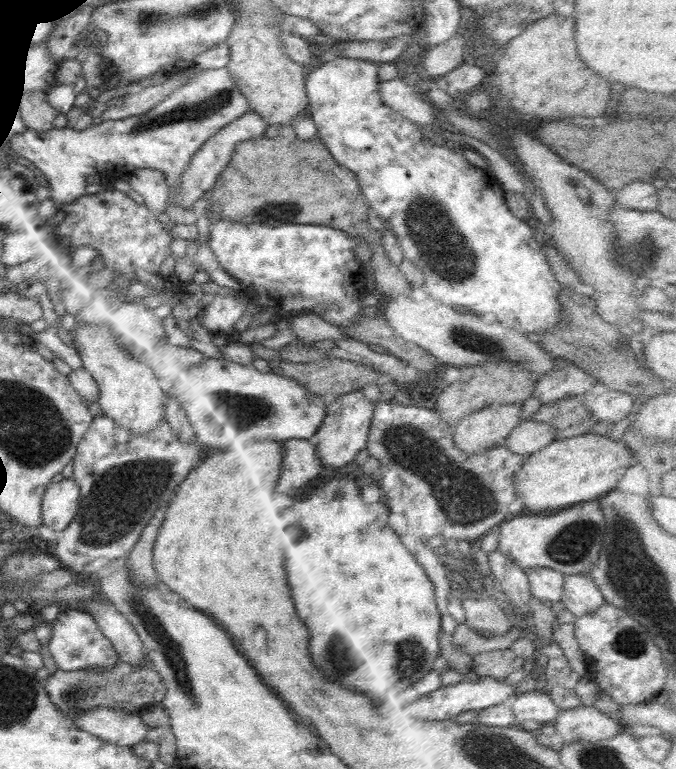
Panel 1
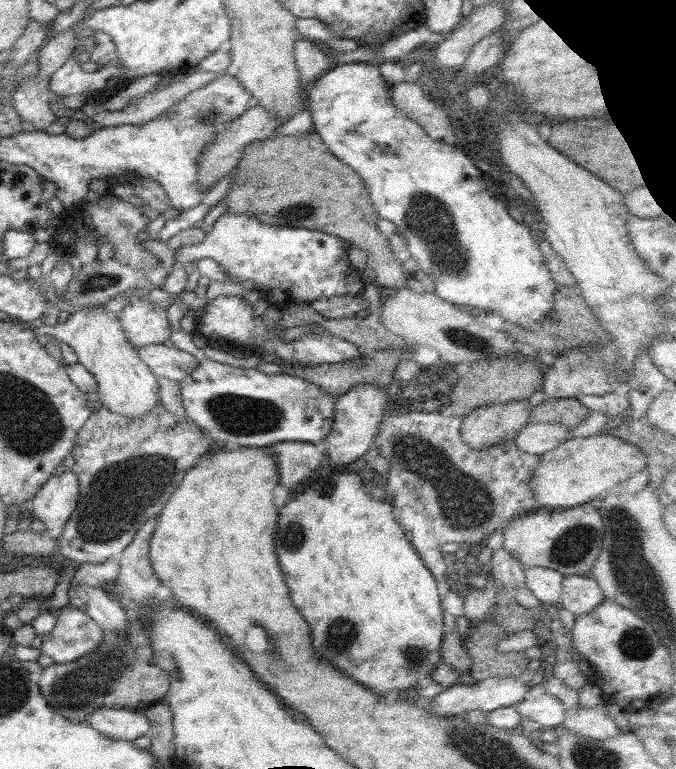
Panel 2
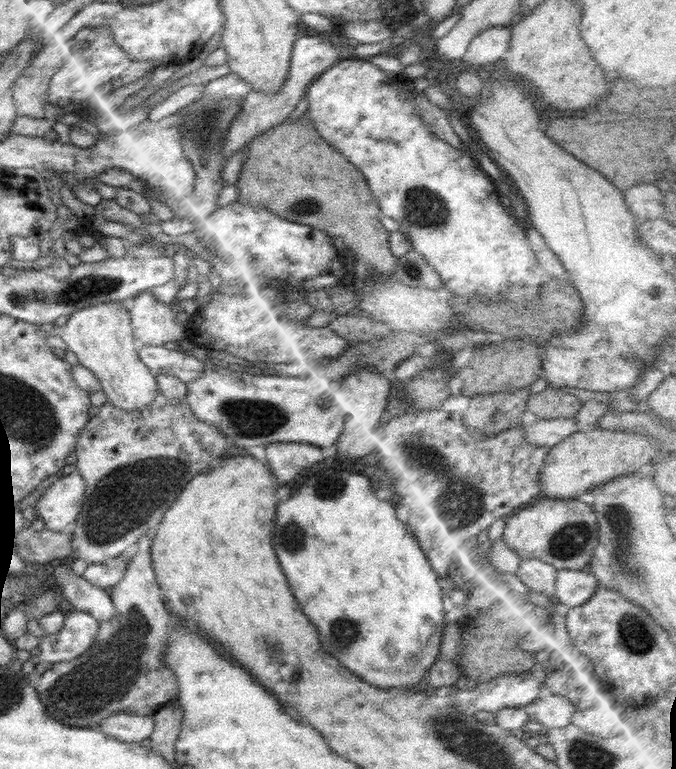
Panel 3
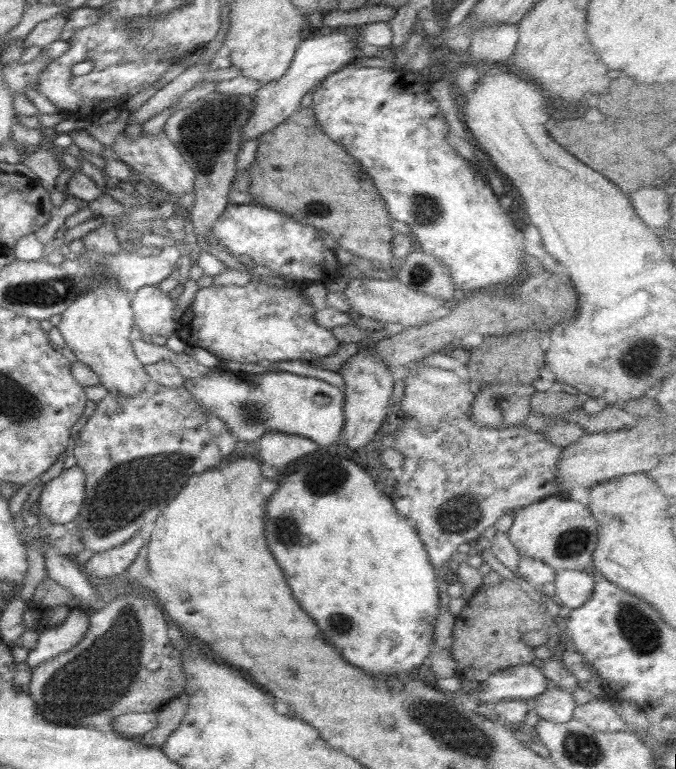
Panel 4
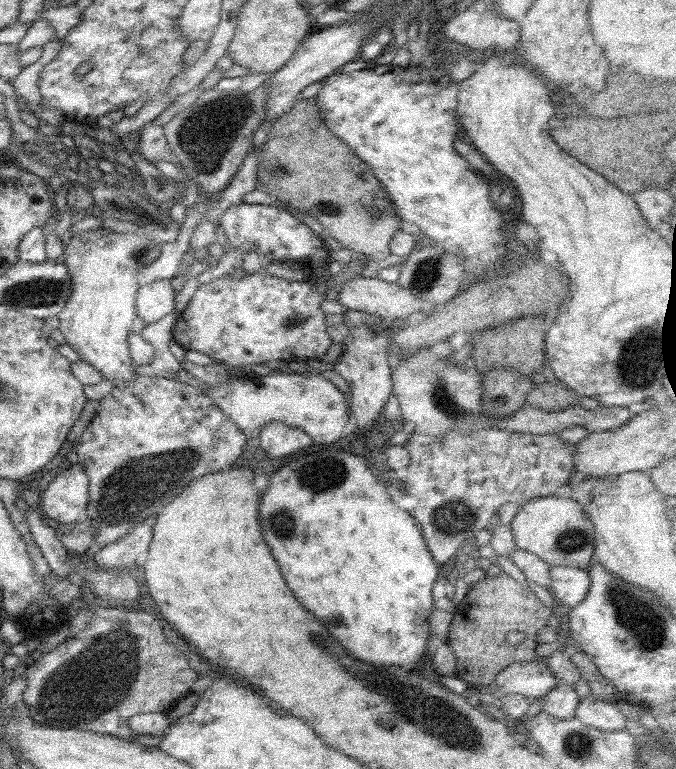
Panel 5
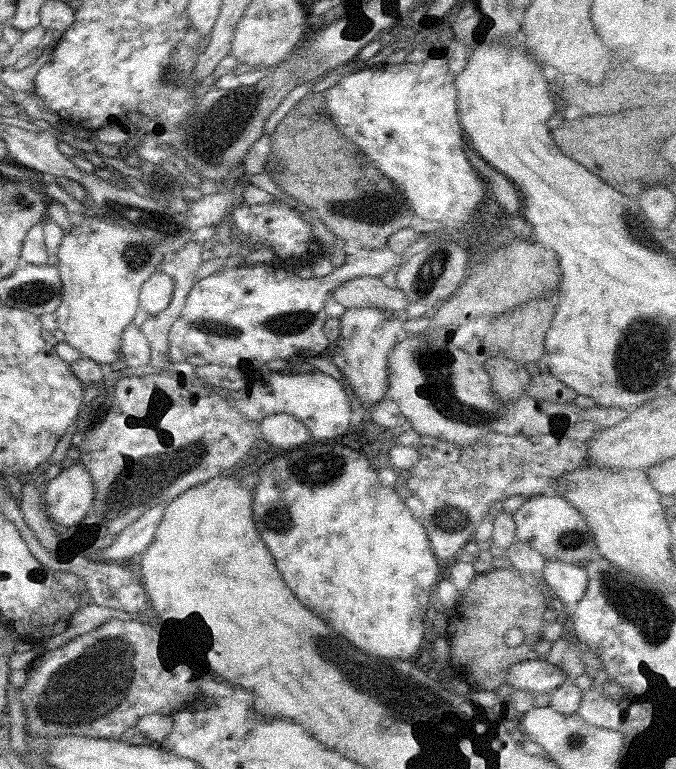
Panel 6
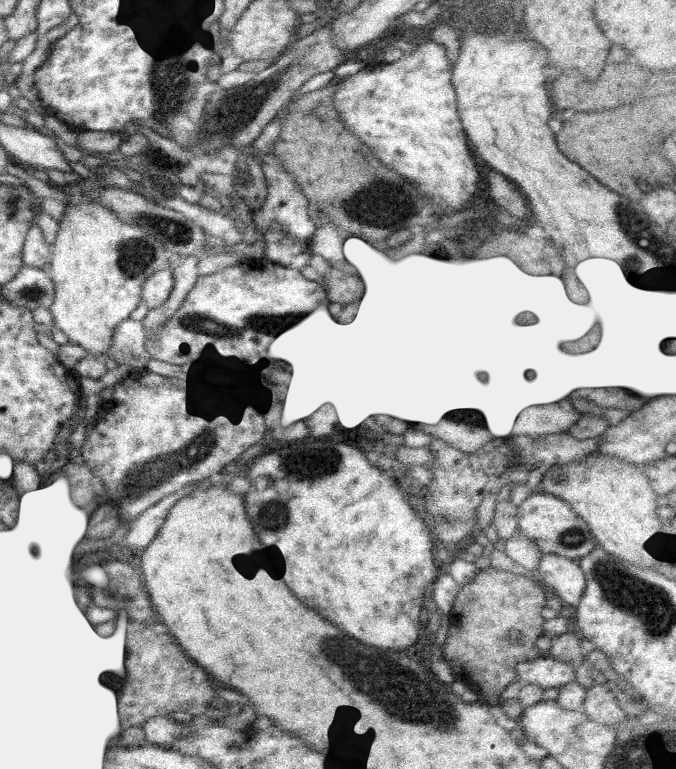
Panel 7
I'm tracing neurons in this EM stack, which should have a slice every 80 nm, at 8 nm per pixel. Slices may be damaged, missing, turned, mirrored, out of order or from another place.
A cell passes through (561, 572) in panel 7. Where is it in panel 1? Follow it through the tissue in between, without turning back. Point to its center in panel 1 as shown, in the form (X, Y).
(580, 597)

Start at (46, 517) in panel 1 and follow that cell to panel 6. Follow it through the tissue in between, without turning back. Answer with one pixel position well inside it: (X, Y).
(68, 497)

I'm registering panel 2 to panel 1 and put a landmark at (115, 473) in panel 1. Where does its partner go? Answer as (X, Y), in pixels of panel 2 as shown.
(112, 469)

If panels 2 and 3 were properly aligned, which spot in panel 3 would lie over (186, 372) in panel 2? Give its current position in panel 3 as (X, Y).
(189, 375)

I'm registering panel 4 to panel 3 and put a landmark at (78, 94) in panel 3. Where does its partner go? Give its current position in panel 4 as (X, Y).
(74, 92)

